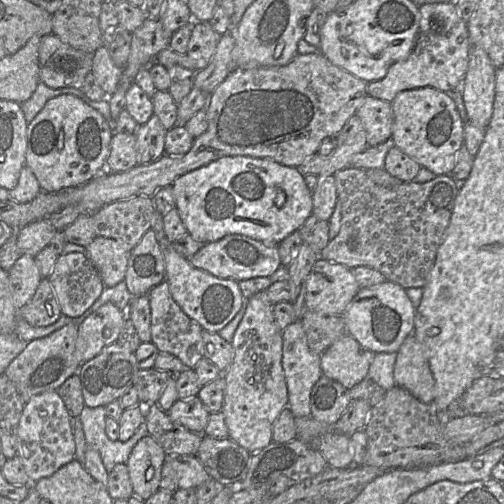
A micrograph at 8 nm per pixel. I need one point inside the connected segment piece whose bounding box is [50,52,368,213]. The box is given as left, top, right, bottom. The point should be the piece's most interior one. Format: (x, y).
(282, 113)

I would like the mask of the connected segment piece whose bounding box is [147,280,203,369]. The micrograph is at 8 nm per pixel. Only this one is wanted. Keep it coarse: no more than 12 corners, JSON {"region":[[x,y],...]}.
{"region":[[166,280],[147,295],[151,342],[193,369],[202,327],[174,301]]}

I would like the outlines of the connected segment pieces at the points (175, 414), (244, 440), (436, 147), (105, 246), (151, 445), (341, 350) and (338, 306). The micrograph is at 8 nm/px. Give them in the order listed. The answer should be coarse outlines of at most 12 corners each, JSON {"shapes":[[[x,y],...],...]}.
{"shapes":[[[198,396],[178,399],[174,423],[203,434],[210,415]],[[266,291],[246,301],[221,412],[249,453],[288,404]],[[432,87],[393,101],[395,145],[436,176],[464,144],[464,121]],[[97,236],[85,249],[103,284],[124,281],[131,249]],[[151,435],[127,461],[135,496],[160,489],[166,456]],[[345,334],[321,354],[322,374],[351,389],[374,355]],[[318,258],[305,305],[342,315],[359,289],[352,269]]]}

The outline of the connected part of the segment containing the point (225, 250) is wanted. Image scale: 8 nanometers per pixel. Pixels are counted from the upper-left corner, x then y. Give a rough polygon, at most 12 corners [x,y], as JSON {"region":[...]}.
{"region":[[239,234],[204,244],[188,260],[217,278],[270,277],[277,245]]}

